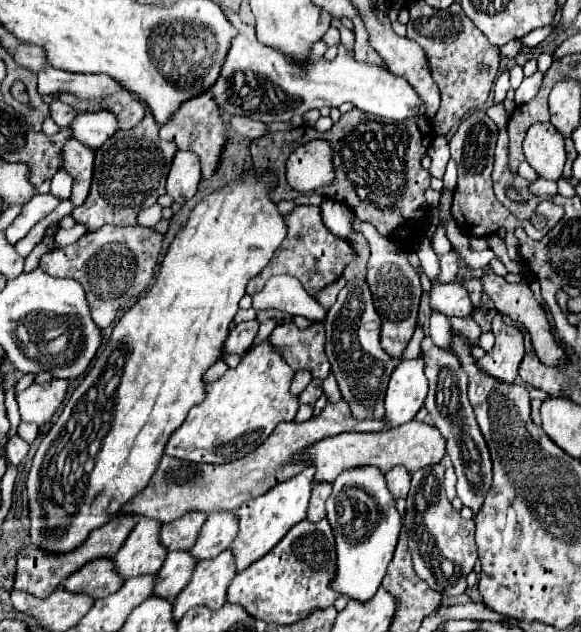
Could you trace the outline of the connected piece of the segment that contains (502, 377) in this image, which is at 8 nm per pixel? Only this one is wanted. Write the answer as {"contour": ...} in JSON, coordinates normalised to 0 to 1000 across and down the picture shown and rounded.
{"contour":[[[857,495],[847,508],[847,527],[854,533],[854,546],[823,571],[823,581],[857,603],[885,606],[892,597],[892,578],[902,565],[900,527],[886,516],[867,514],[864,498]]]}

